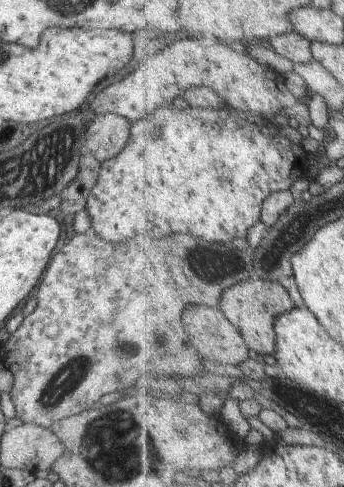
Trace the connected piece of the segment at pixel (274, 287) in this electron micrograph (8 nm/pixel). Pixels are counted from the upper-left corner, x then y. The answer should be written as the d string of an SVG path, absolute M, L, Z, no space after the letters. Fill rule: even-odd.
M256 276L248 281L234 284L226 289L221 297L221 310L243 333L243 338L247 341L248 347L268 360L272 360L277 348L275 323L281 316L296 308L286 288L285 282L273 282L264 279L264 277Z

